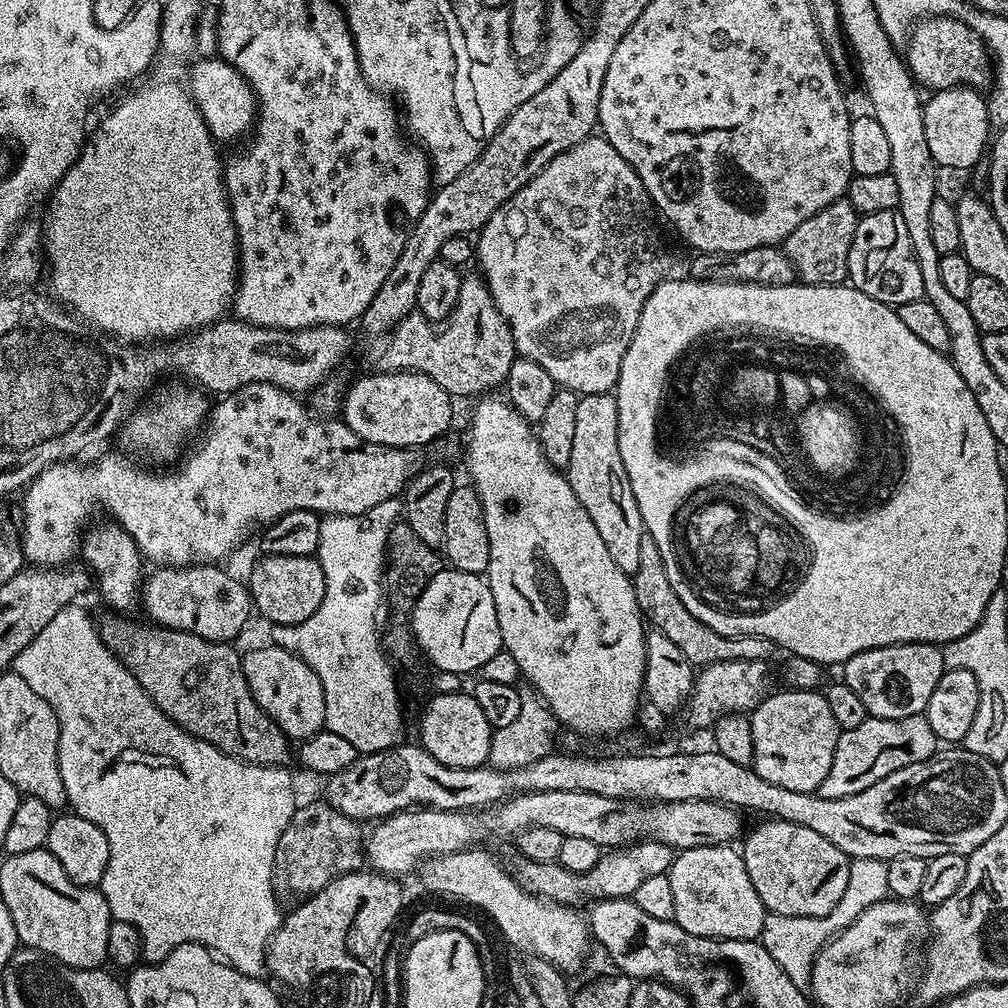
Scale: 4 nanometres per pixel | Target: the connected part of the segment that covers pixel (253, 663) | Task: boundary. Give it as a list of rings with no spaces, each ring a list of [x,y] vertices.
[[[267,647],[252,648],[243,653],[242,670],[246,674],[246,682],[258,706],[283,730],[285,736],[296,742],[308,740],[324,728],[326,698],[322,694],[322,682],[318,682],[318,674],[314,674],[314,670],[310,670],[310,666],[306,666],[306,662],[299,660],[293,652]]]

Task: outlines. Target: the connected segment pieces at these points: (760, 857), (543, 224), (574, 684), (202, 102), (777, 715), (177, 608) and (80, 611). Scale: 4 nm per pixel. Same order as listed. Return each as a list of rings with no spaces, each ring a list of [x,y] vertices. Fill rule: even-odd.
[[[775,818],[761,821],[757,828],[747,829],[742,840],[742,855],[746,874],[750,874],[750,882],[754,882],[754,890],[758,890],[765,909],[778,916],[830,914],[830,910],[838,906],[838,898],[846,894],[852,865],[850,857],[838,850],[834,842],[826,842],[822,834],[806,830],[806,826]]]
[[[593,134],[575,144],[570,150],[558,154],[558,158],[549,162],[533,180],[528,180],[526,186],[522,186],[522,190],[514,194],[514,198],[502,202],[502,206],[494,210],[492,217],[475,237],[475,263],[480,263],[479,271],[484,277],[484,282],[488,285],[498,310],[504,316],[504,321],[510,326],[517,353],[546,366],[546,370],[550,370],[550,378],[554,378],[557,386],[568,388],[580,396],[612,392],[615,389],[620,363],[636,333],[642,306],[667,273],[664,271],[668,268],[668,260],[664,257],[664,244],[660,241],[655,219],[657,220],[654,205],[648,197],[646,186],[642,186],[642,178],[638,178],[630,162],[626,162],[626,158],[622,158],[622,154],[618,154],[618,150],[614,150],[614,146],[610,146],[610,142],[605,140],[603,135]]]
[[[488,394],[475,401],[476,409],[472,412],[472,421],[468,424],[468,441],[465,442],[464,464],[468,467],[470,486],[480,499],[480,509],[484,515],[486,538],[490,542],[490,558],[486,579],[494,594],[494,610],[498,610],[498,626],[502,634],[502,648],[514,656],[520,667],[520,675],[528,679],[540,691],[543,703],[561,725],[573,728],[584,736],[612,736],[623,728],[633,727],[637,719],[637,708],[642,703],[644,690],[644,638],[646,621],[640,615],[640,607],[636,601],[636,591],[632,585],[632,576],[618,570],[618,562],[610,558],[610,550],[606,550],[606,542],[602,542],[602,534],[598,534],[598,526],[586,514],[582,502],[578,502],[578,494],[570,486],[567,475],[551,464],[539,440],[533,425],[525,420],[518,410],[508,403],[507,399],[495,400],[495,395]]]
[[[222,58],[215,59],[200,60],[196,65],[193,63],[186,76],[186,84],[213,140],[236,140],[253,131],[258,119],[256,96],[252,92],[252,85],[236,67]]]
[[[773,691],[750,713],[754,734],[754,758],[751,767],[755,768],[756,773],[762,778],[766,778],[766,782],[774,782],[774,786],[786,786],[786,790],[799,792],[816,792],[822,778],[830,774],[830,762],[834,762],[834,750],[838,746],[842,729],[838,722],[834,722],[834,714],[826,702],[823,691],[787,691]]]
[[[189,564],[186,568],[165,568],[163,566],[147,573],[142,587],[138,593],[139,603],[144,604],[144,612],[149,621],[155,622],[161,628],[173,632],[189,632],[198,638],[213,640],[219,644],[235,641],[235,636],[248,624],[248,615],[253,615],[254,605],[252,596],[247,587],[240,584],[228,572],[223,572],[223,567],[216,564]]]
[[[73,602],[60,609],[47,623],[46,628],[13,658],[10,668],[28,683],[34,694],[39,694],[40,697],[46,698],[46,702],[50,702],[58,718],[58,766],[62,774],[62,786],[66,786],[71,811],[94,822],[94,826],[98,826],[102,834],[106,834],[106,842],[110,842],[110,862],[106,862],[106,874],[102,874],[98,890],[106,898],[112,919],[130,922],[130,926],[140,931],[140,950],[147,963],[162,962],[183,944],[203,944],[242,974],[263,977],[268,972],[268,943],[282,919],[282,909],[277,904],[276,892],[272,889],[272,867],[276,847],[282,830],[288,825],[298,807],[296,792],[292,789],[292,776],[287,772],[289,769],[284,766],[248,764],[244,760],[235,760],[222,750],[210,746],[210,742],[200,740],[189,732],[183,732],[170,717],[158,710],[158,706],[145,694],[134,674],[104,645],[97,621],[92,621],[87,610],[79,606],[79,603]]]

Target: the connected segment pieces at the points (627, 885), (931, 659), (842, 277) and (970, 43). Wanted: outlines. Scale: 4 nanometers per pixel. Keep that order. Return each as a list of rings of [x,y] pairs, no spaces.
[[[645,838],[627,850],[605,851],[594,868],[585,872],[566,870],[559,862],[534,862],[522,855],[517,855],[515,859],[516,865],[511,865],[510,871],[527,892],[553,900],[555,904],[580,906],[584,896],[592,896],[596,900],[622,900],[632,897],[634,890],[638,890],[638,885],[642,883],[642,878],[667,872],[674,859],[674,850],[662,842]]]
[[[891,644],[854,654],[844,661],[842,671],[842,683],[862,698],[869,717],[893,720],[927,713],[930,694],[946,669],[944,653],[935,644]]]
[[[841,198],[826,206],[818,214],[806,218],[802,226],[794,229],[784,240],[782,250],[786,258],[796,265],[796,275],[806,284],[842,284],[848,280],[848,259],[850,246],[854,242],[854,230],[858,213],[847,200]]]
[[[930,16],[921,19],[906,41],[906,63],[913,77],[925,89],[928,87],[928,90],[961,86],[980,90],[994,76],[994,61],[988,45],[973,28],[963,24],[955,16]]]

